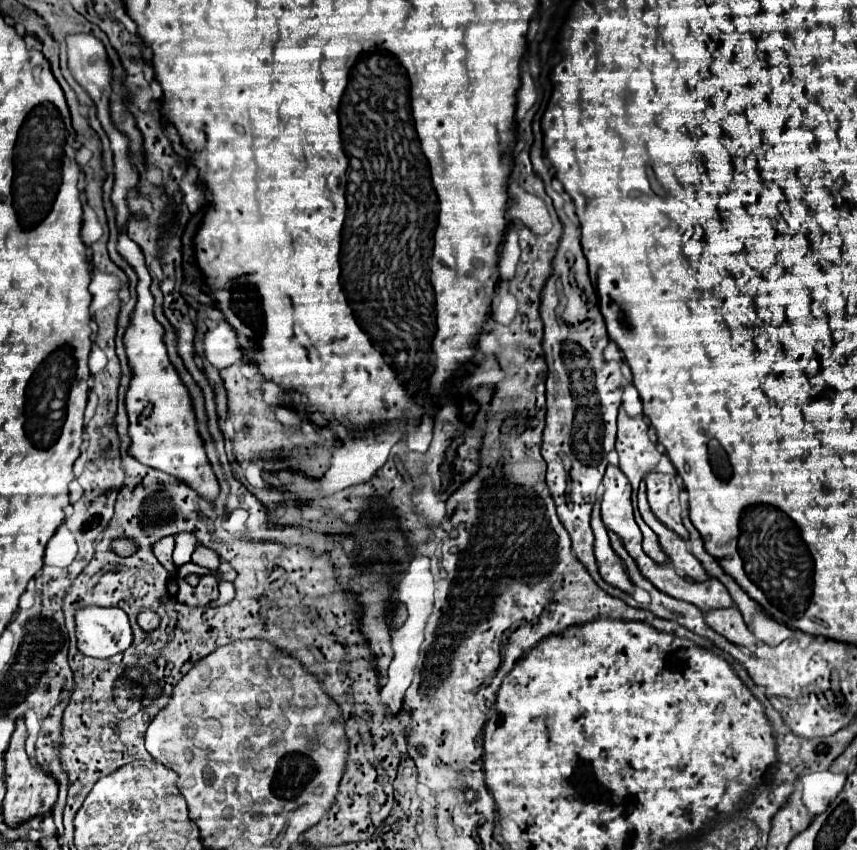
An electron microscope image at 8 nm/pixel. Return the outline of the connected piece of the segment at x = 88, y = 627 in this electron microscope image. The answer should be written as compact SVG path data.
M97 605L77 609L75 635L79 651L99 659L107 659L125 651L133 641L127 613L115 607Z

